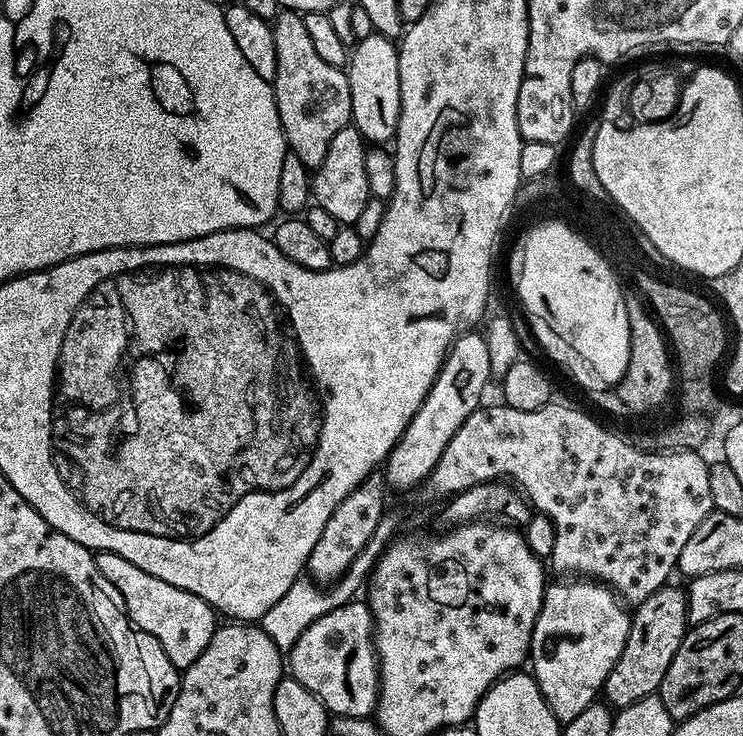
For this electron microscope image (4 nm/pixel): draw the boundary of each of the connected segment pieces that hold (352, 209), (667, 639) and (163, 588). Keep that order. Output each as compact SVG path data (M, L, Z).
M355 126L338 130L334 138L330 138L330 150L326 150L326 158L322 158L322 166L311 173L312 200L322 210L327 210L342 226L352 226L364 216L368 208L370 193L366 178L366 141L364 135Z
M665 586L650 598L635 605L631 613L630 634L626 638L626 646L622 646L622 654L610 670L602 689L602 696L613 709L619 710L638 702L642 698L659 693L662 678L666 678L666 670L670 670L670 662L674 654L678 654L678 646L682 646L682 638L688 631L688 597L685 589Z
M96 552L96 565L102 570L102 578L122 594L122 602L128 611L128 618L150 634L166 650L166 658L178 669L188 668L206 650L210 638L218 627L217 613L198 594L190 594L190 590L182 590L178 586L170 586L170 582L162 582L162 578L154 578L154 574L146 574L134 566L134 562L126 562L122 554L113 552Z

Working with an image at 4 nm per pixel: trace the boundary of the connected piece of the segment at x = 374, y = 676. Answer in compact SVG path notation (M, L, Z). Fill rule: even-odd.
M357 598L310 622L310 626L302 630L298 642L287 649L286 668L291 679L302 682L302 686L306 686L310 694L317 696L332 716L371 717L376 711L376 699L380 696L380 662L376 659L372 611L368 609L367 603Z

